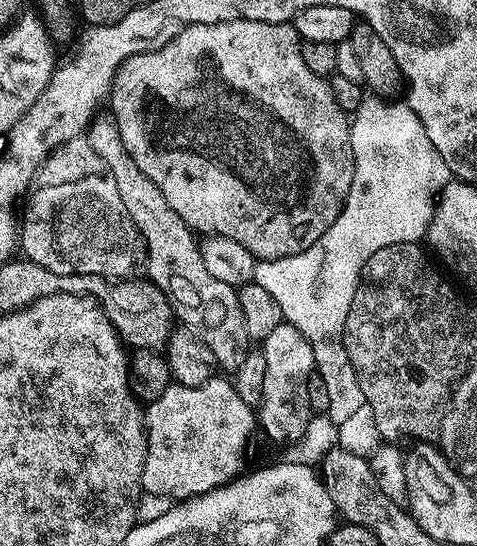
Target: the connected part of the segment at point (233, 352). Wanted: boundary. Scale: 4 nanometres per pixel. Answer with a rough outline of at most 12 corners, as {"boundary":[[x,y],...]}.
{"boundary":[[111,111],[90,150],[175,319],[235,374],[250,350],[237,289],[206,270],[192,229],[138,170]]}

